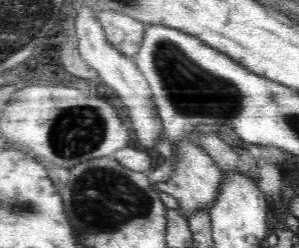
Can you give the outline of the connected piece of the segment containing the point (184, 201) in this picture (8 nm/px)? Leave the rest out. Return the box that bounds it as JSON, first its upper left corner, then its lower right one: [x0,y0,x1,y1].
[155,142,222,220]

